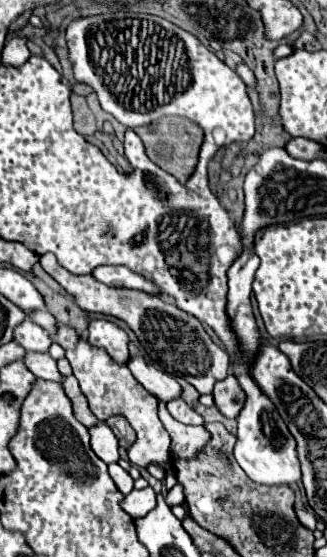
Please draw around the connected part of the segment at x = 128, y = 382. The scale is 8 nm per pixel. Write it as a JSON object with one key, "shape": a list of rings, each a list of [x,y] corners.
{"shape":[[[59,323],[59,333],[53,337],[53,341],[57,341],[65,349],[65,357],[69,359],[69,363],[73,367],[73,375],[77,377],[79,387],[85,393],[95,417],[99,417],[103,421],[111,415],[121,413],[127,417],[131,427],[137,431],[137,441],[127,451],[131,463],[135,463],[139,467],[145,467],[149,463],[165,465],[169,461],[169,441],[171,439],[169,439],[169,433],[163,429],[163,423],[157,417],[159,401],[149,391],[145,391],[143,385],[135,383],[135,377],[131,377],[131,371],[127,367],[115,365],[103,349],[95,349],[87,341],[81,341],[71,327]]]}

